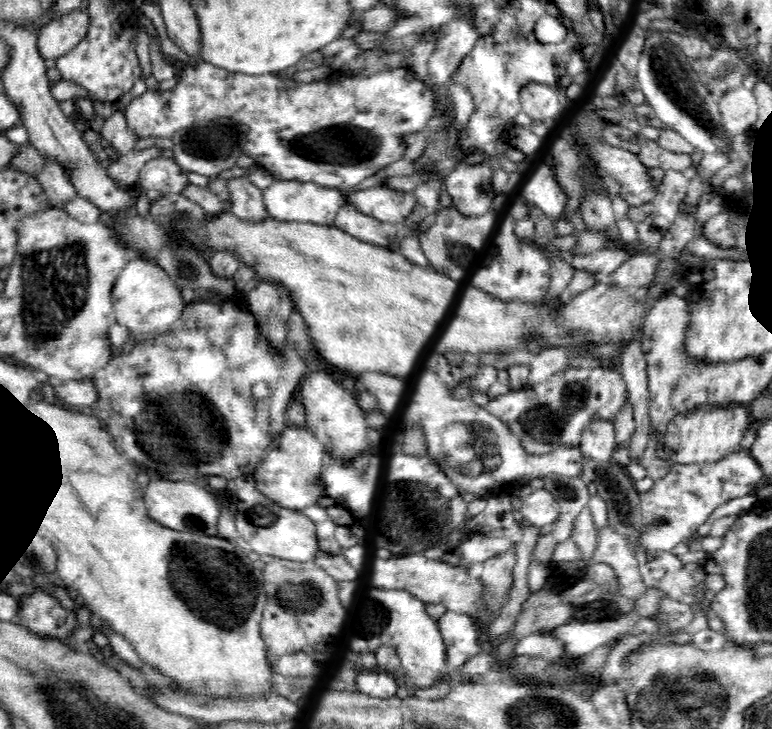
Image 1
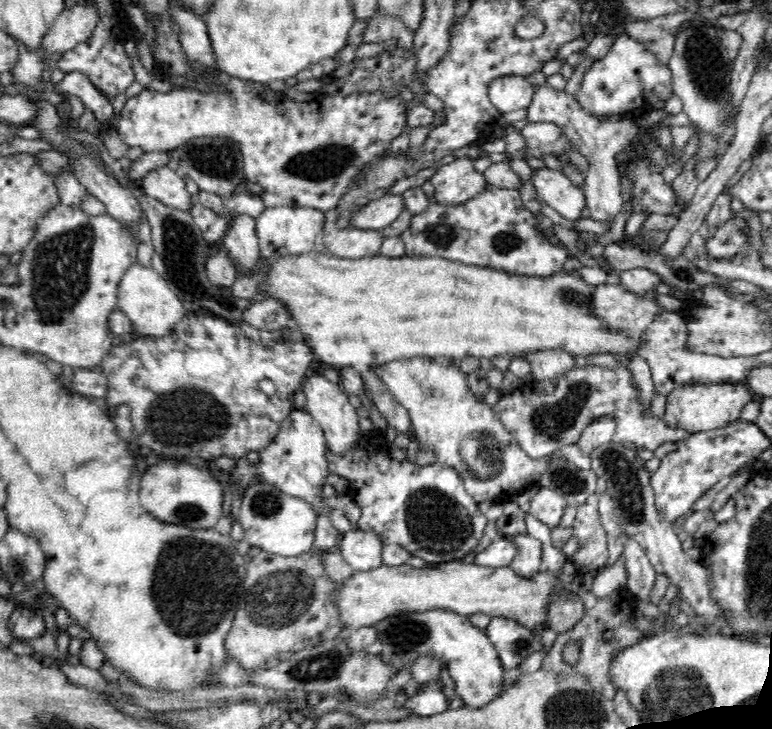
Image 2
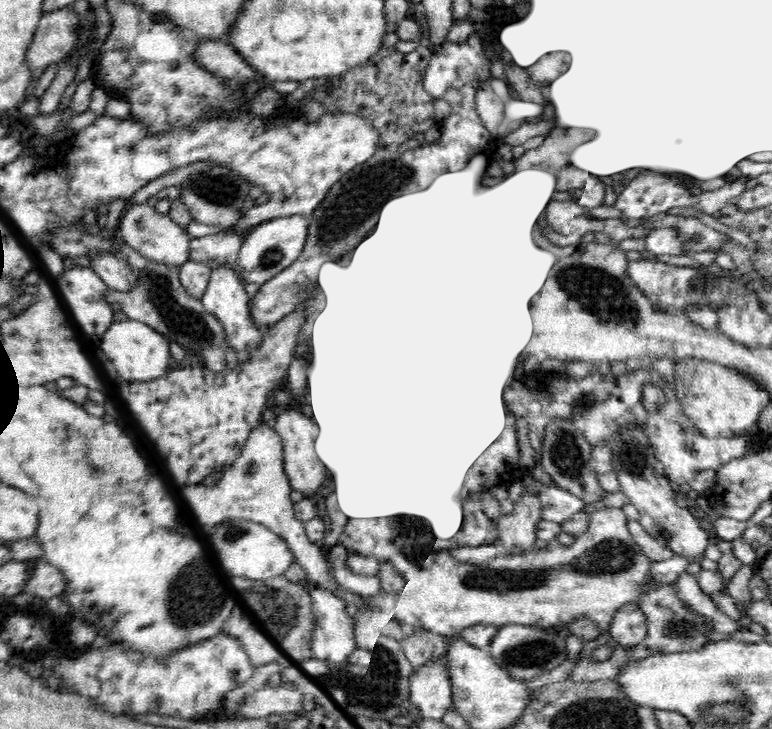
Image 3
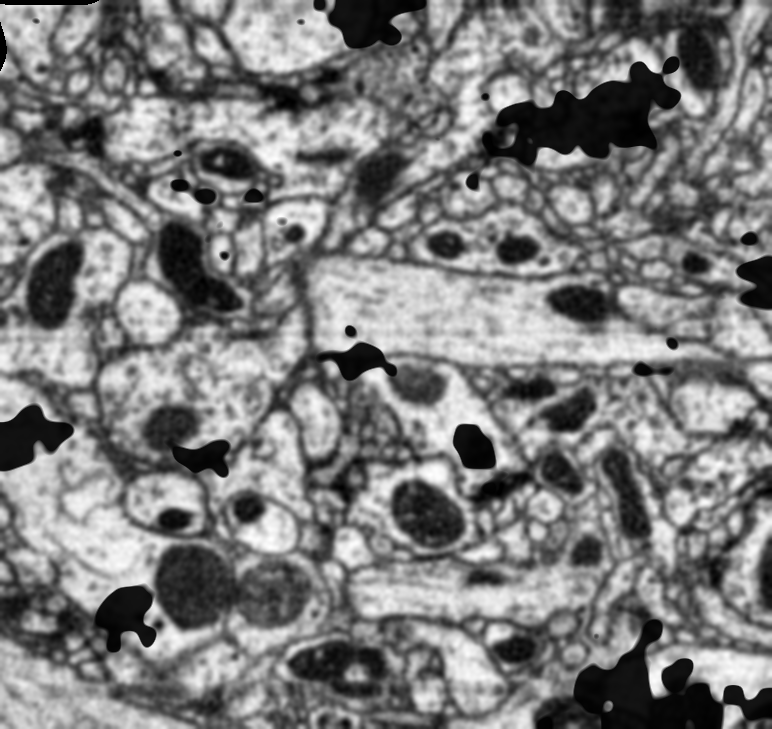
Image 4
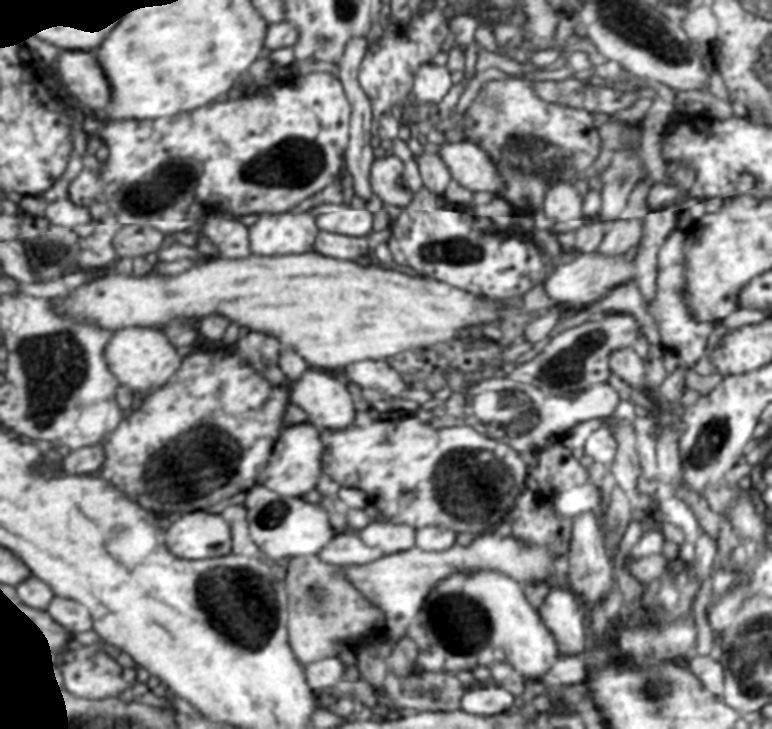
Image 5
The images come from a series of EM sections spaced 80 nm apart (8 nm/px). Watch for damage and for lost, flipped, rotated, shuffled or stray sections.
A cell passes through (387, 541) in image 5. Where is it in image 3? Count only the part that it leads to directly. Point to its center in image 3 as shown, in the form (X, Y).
(340, 558)

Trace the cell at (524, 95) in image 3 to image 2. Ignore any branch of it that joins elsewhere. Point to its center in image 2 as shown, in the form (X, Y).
(598, 140)

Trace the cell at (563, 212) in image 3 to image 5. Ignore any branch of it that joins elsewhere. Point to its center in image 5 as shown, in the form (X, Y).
(469, 165)

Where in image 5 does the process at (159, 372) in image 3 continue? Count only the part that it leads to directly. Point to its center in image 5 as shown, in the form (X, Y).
(143, 360)

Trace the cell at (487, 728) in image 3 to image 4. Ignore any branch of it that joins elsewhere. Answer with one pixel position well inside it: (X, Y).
(475, 685)

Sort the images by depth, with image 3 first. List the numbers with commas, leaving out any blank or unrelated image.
3, 4, 2, 1, 5

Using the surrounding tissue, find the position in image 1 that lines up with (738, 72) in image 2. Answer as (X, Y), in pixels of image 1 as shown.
(706, 82)

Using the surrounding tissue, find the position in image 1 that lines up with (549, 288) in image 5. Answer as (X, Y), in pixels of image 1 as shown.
(546, 314)

